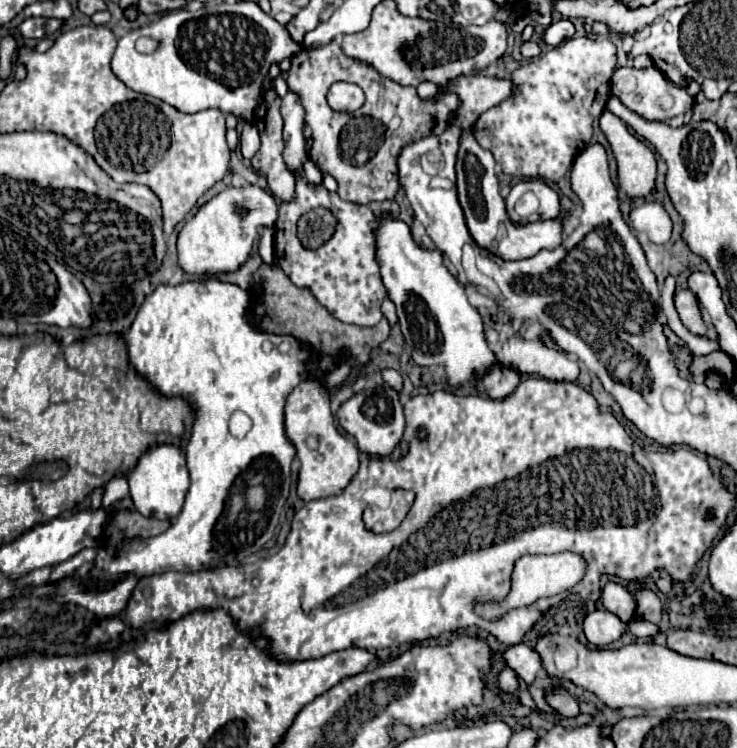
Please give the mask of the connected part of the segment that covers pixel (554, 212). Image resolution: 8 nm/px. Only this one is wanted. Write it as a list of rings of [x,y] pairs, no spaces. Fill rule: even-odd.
[[[528,180],[528,182],[520,182],[516,184],[514,188],[510,190],[508,198],[506,198],[506,208],[508,208],[508,216],[512,218],[512,222],[518,222],[518,224],[526,224],[526,222],[536,222],[536,220],[556,220],[560,216],[560,198],[558,194],[548,186],[544,184],[542,180]],[[526,192],[534,192],[540,200],[540,208],[536,210],[536,214],[528,216],[528,218],[522,218],[514,212],[514,204],[516,200]]]

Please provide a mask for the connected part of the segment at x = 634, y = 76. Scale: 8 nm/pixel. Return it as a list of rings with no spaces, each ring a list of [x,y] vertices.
[[[654,66],[642,68],[642,70],[636,70],[636,68],[614,70],[612,94],[618,96],[624,106],[644,116],[646,120],[668,120],[678,114],[684,114],[694,104],[694,100],[688,96],[684,88],[672,86],[672,82],[668,82],[668,78],[664,78],[664,74],[660,74],[660,70],[656,70]]]

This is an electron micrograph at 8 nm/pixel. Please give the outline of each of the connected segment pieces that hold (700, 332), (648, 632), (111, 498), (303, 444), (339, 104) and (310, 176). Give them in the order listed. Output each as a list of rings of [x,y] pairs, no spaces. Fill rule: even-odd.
[[[686,288],[686,290],[680,290],[676,292],[674,296],[674,304],[676,304],[676,310],[680,314],[680,320],[682,324],[696,336],[704,336],[706,334],[706,324],[700,316],[700,308],[698,308],[698,302],[696,302],[696,296]]]
[[[634,620],[632,624],[628,624],[628,630],[634,638],[652,638],[658,634],[660,628],[652,622],[646,622],[646,620]]]
[[[112,478],[106,488],[104,488],[104,498],[102,498],[102,508],[106,512],[112,510],[112,506],[128,496],[128,482],[124,478]]]
[[[308,378],[296,386],[286,402],[284,426],[290,442],[296,446],[296,456],[300,458],[300,478],[298,478],[298,496],[304,502],[338,496],[360,466],[360,452],[356,444],[344,438],[336,426],[330,412],[330,398],[324,392],[322,384],[316,384],[314,378]]]
[[[336,82],[330,86],[328,92],[328,104],[332,110],[336,112],[356,112],[364,102],[364,92],[360,86],[356,84],[348,84],[348,82]]]
[[[306,158],[306,162],[304,162],[304,176],[306,176],[306,180],[312,182],[312,184],[320,184],[320,182],[322,182],[322,172],[320,172],[320,168],[312,162],[312,158]]]

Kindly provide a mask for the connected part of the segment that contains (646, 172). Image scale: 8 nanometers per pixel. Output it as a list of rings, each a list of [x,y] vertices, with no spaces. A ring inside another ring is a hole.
[[[600,118],[600,126],[608,142],[612,142],[612,152],[616,154],[620,190],[632,198],[648,196],[656,180],[654,152],[634,138],[628,128],[614,126],[608,118]]]

